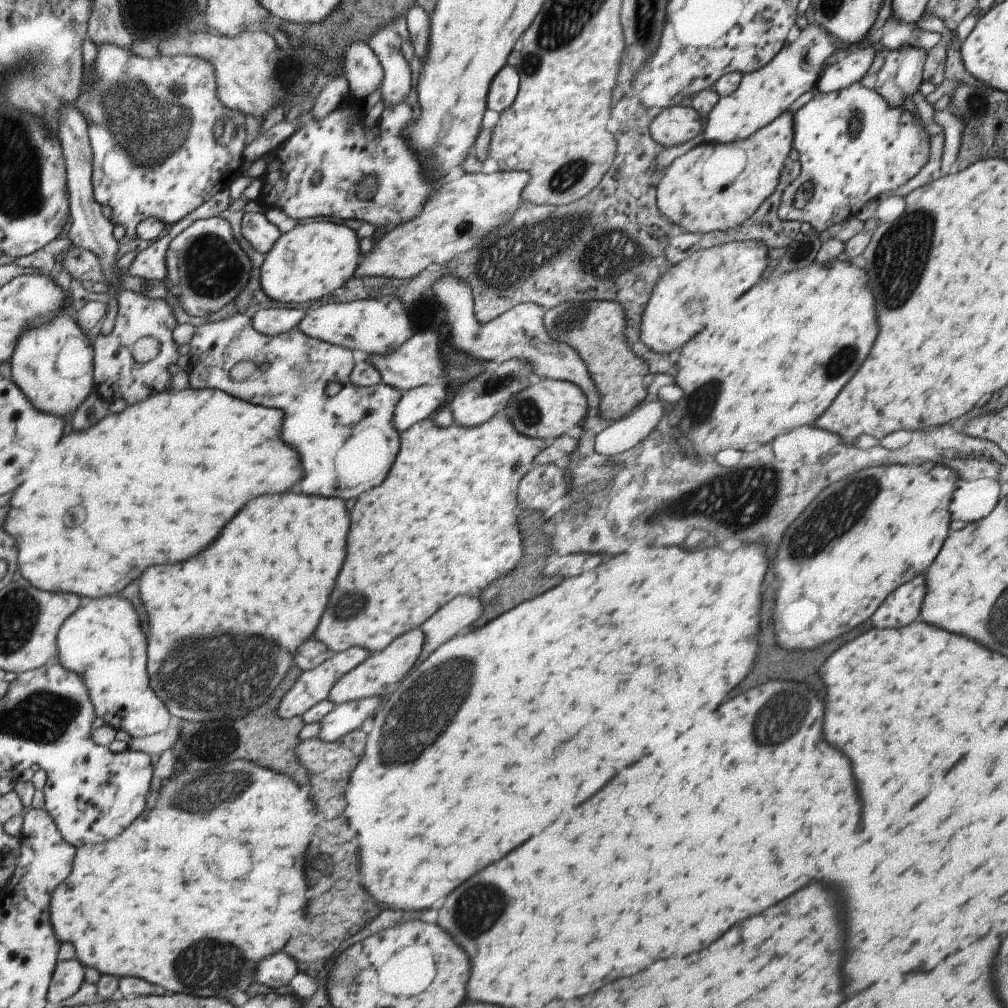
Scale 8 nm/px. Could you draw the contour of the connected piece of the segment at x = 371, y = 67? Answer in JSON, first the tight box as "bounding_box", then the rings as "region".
{"bounding_box":[344,42,384,101],"region":[[[354,42],[344,54],[344,73],[349,84],[350,95],[363,101],[382,86],[384,71],[370,45]]]}

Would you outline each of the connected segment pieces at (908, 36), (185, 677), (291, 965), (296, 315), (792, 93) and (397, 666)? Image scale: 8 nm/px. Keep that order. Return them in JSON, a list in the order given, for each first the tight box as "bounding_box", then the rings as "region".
[{"bounding_box":[881,18,942,51],"region":[[[889,18],[882,26],[881,42],[884,50],[902,50],[902,44],[912,44],[916,48],[924,48],[928,51],[932,46],[940,43],[942,35],[939,32],[929,32],[920,29],[916,24],[904,24],[896,18]]]},{"bounding_box":[138,490,350,722],"region":[[[294,490],[284,492],[284,494],[264,494],[258,496],[246,506],[224,526],[222,534],[200,554],[180,562],[180,564],[164,564],[164,566],[150,566],[144,570],[144,574],[138,578],[138,592],[144,602],[144,610],[148,614],[148,624],[150,632],[147,634],[147,670],[150,678],[150,688],[154,690],[158,698],[164,702],[170,714],[175,720],[200,722],[217,721],[222,719],[244,718],[256,708],[264,706],[276,686],[284,680],[284,677],[295,663],[294,650],[312,636],[314,628],[320,622],[320,616],[326,610],[326,602],[330,596],[330,590],[334,586],[334,580],[340,572],[340,566],[344,562],[344,538],[350,528],[350,514],[344,506],[344,500],[340,498],[322,498],[318,495],[307,495]]]},{"bounding_box":[256,950,298,988],"region":[[[282,950],[258,962],[256,983],[270,988],[281,988],[290,984],[298,972],[298,962]]]},{"bounding_box":[252,307,306,336],"region":[[[306,307],[262,309],[252,317],[252,326],[266,336],[280,336],[296,329],[306,313]]]},{"bounding_box":[703,24,835,144],"region":[[[807,24],[800,31],[798,39],[782,46],[782,50],[764,68],[743,74],[736,92],[730,96],[719,97],[714,108],[710,110],[703,130],[705,142],[730,144],[746,140],[754,132],[774,122],[801,94],[815,91],[823,71],[822,66],[835,52],[830,36],[828,30],[824,30],[822,26]]]},{"bounding_box":[328,627,424,705],"region":[[[421,627],[409,630],[399,636],[380,652],[371,653],[371,655],[360,666],[344,674],[338,682],[334,683],[334,688],[328,694],[328,700],[339,705],[346,702],[362,700],[374,696],[385,695],[385,691],[398,685],[409,673],[413,671],[422,654],[424,648],[424,632]]]}]

